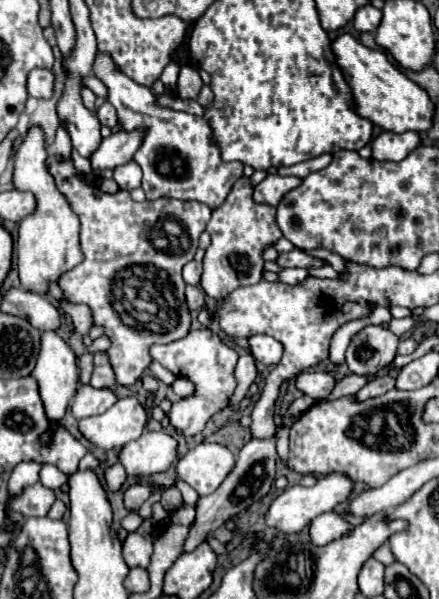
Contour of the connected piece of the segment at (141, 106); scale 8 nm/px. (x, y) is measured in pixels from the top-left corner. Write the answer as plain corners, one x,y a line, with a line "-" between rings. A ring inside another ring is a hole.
96,53
92,69
94,75
108,87
106,99
116,107
122,127
148,127
142,147
134,155
134,161
144,171
142,189
146,191
146,199
170,197
180,201
200,201
206,203
210,209
222,205
232,185
244,175
244,163
222,161
220,147
208,119
168,107
158,107
154,103
156,97
152,95
152,91
124,75
110,53

